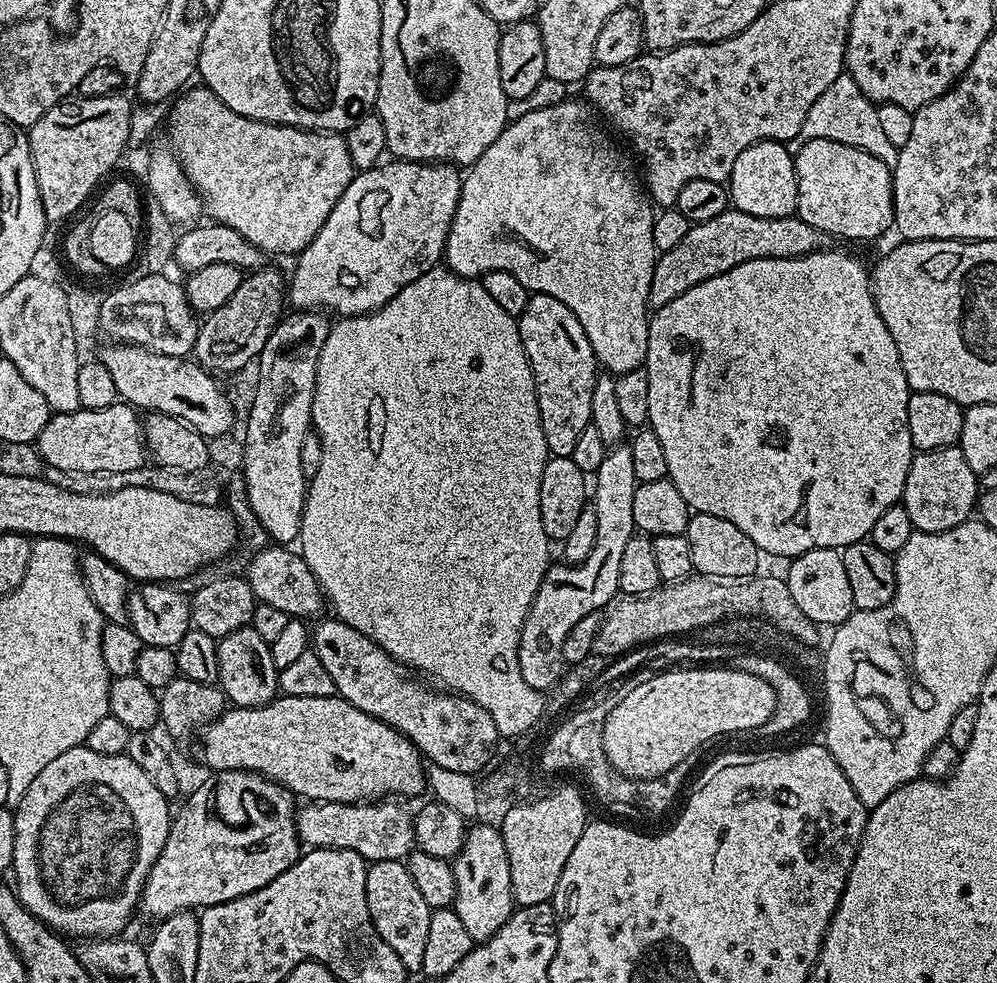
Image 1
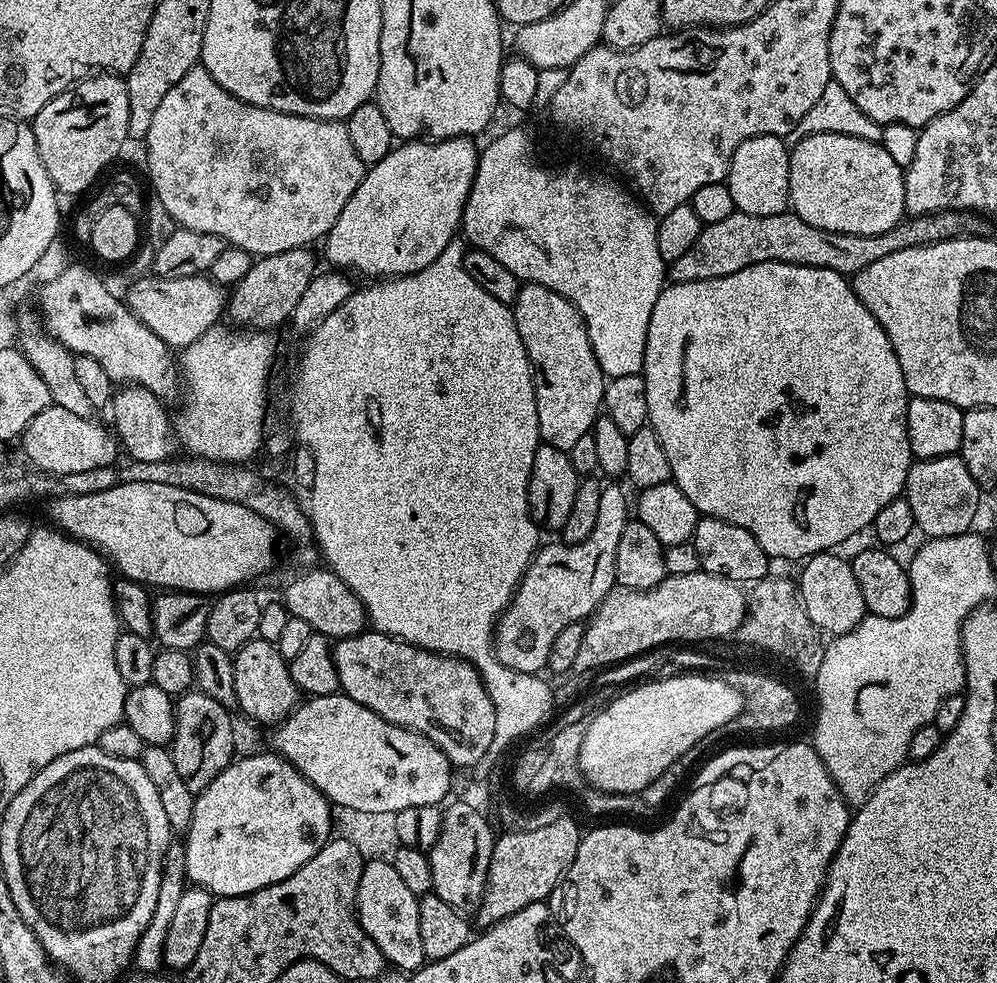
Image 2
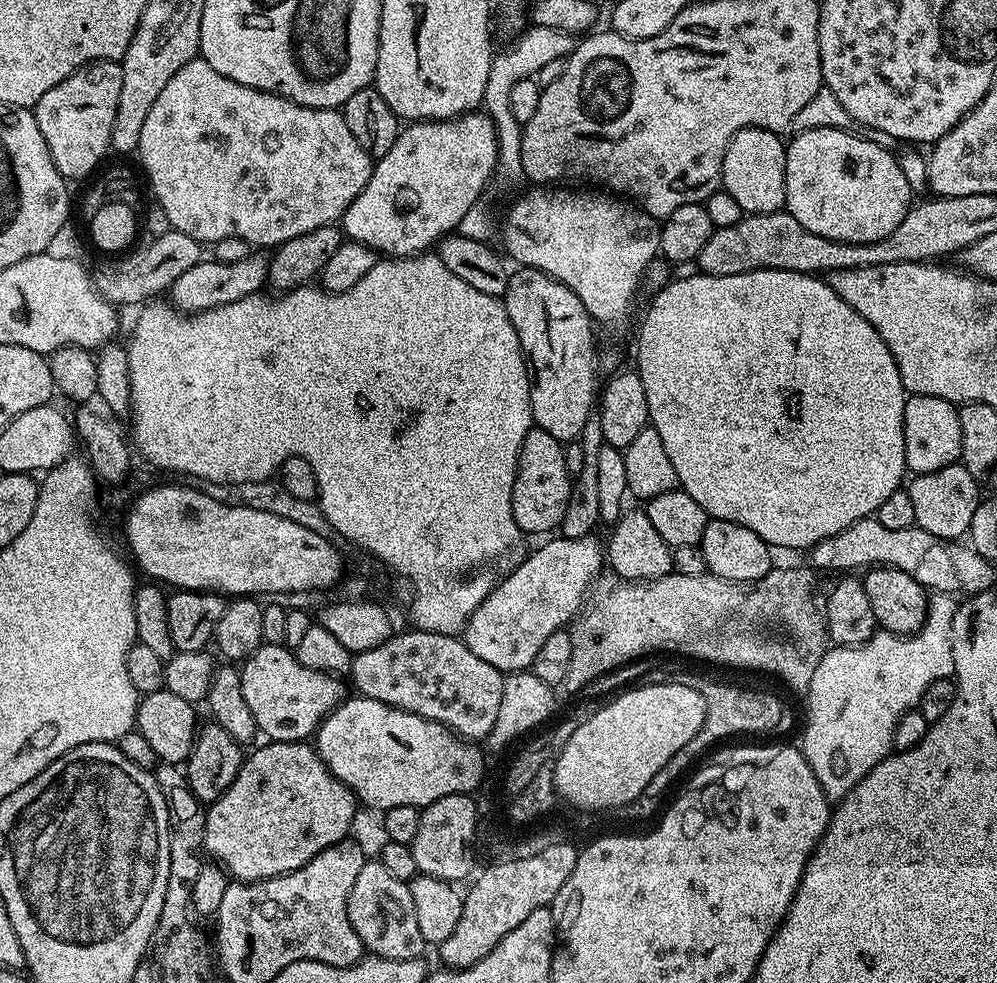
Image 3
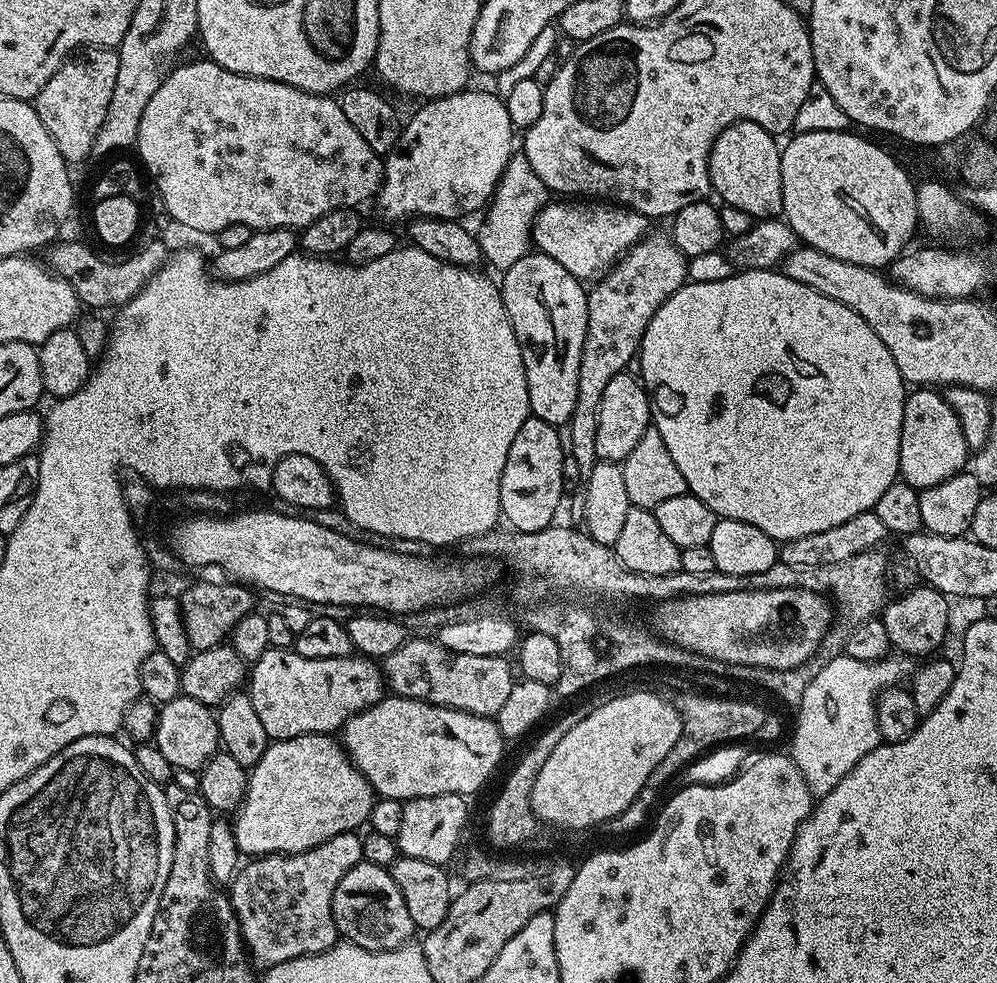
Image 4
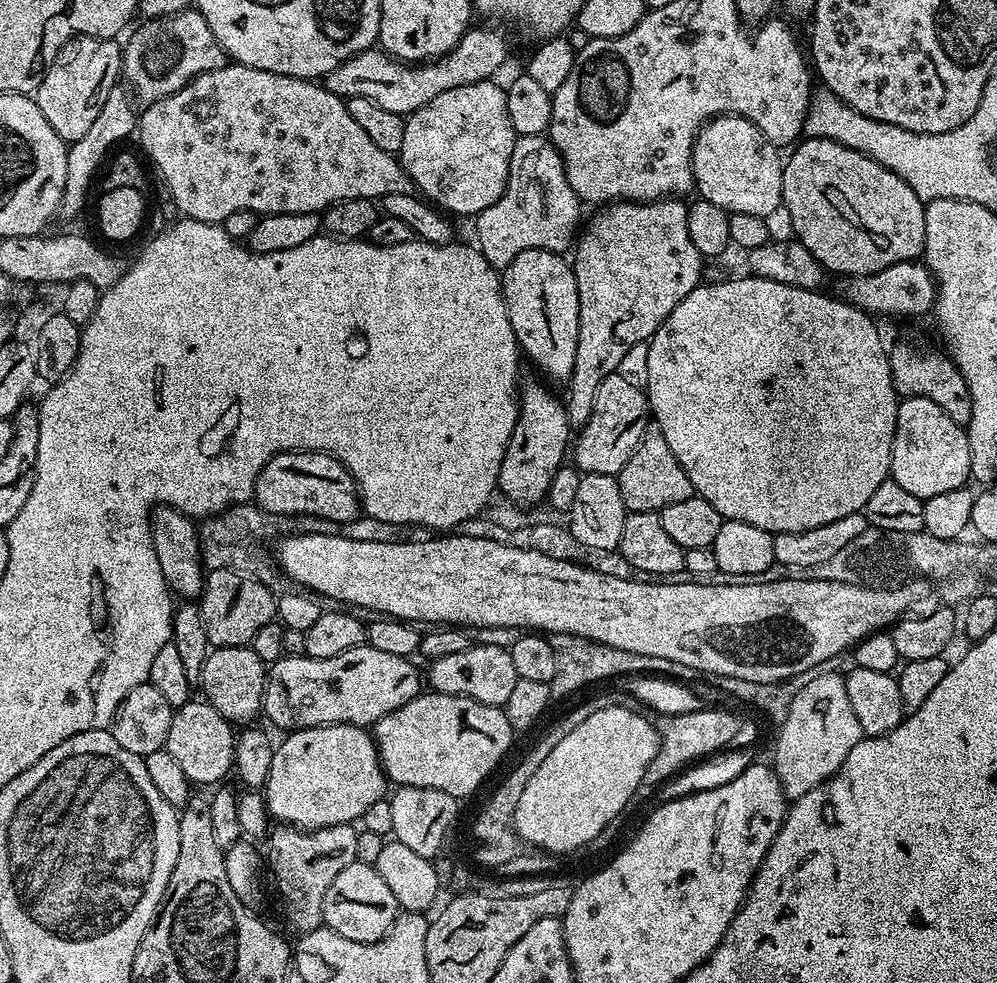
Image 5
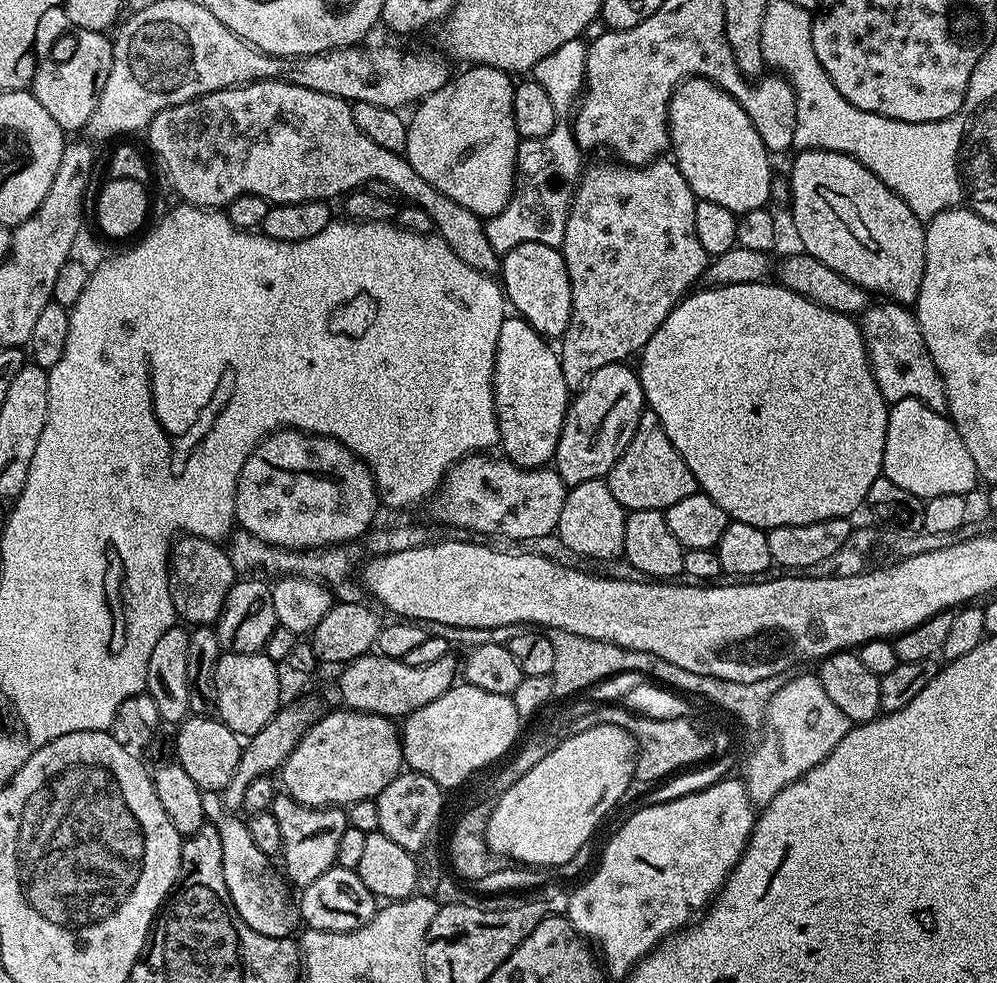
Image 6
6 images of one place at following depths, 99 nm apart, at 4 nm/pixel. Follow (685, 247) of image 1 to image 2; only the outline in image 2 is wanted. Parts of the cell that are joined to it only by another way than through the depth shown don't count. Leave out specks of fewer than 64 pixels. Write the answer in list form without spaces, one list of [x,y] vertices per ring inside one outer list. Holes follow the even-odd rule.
[[[789,210],[782,214],[759,216],[745,212],[732,212],[730,218],[722,222],[705,224],[701,227],[698,238],[682,258],[671,261],[670,276],[675,283],[709,280],[726,274],[734,274],[746,266],[758,262],[786,262],[798,266],[810,266],[822,270],[834,270],[849,278],[858,270],[866,270],[870,262],[886,258],[897,250],[910,246],[933,244],[939,240],[954,240],[957,236],[976,234],[980,229],[981,217],[976,214],[965,215],[963,212],[931,212],[928,216],[905,218],[895,228],[882,234],[838,234],[834,230],[822,230],[802,222],[795,212]]]

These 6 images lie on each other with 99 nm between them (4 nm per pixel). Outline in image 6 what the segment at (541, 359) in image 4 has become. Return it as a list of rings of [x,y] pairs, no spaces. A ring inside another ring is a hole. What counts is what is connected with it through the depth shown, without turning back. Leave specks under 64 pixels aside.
[[[522,242],[522,246],[514,246],[514,250],[503,253],[498,276],[507,303],[516,307],[513,308],[515,315],[530,322],[530,326],[545,338],[563,337],[570,322],[572,291],[570,274],[560,248],[551,248],[542,242]]]

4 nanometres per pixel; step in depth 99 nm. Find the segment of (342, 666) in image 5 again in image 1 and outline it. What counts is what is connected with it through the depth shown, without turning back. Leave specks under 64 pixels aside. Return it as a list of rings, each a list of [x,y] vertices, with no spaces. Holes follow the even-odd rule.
[[[251,626],[226,634],[217,643],[218,686],[223,690],[227,703],[238,708],[253,708],[275,700],[280,687],[278,669],[274,666],[272,646]]]

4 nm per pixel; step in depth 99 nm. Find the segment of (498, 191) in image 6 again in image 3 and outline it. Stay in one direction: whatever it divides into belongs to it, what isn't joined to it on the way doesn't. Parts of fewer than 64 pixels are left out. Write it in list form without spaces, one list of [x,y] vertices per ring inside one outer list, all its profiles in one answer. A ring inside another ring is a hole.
[[[483,111],[465,112],[453,120],[422,120],[401,127],[398,138],[386,154],[373,163],[370,182],[350,202],[342,217],[343,235],[357,240],[388,258],[419,256],[431,246],[439,245],[445,236],[455,233],[459,222],[475,204],[481,203],[488,179],[497,171],[496,156],[499,154],[495,127]]]

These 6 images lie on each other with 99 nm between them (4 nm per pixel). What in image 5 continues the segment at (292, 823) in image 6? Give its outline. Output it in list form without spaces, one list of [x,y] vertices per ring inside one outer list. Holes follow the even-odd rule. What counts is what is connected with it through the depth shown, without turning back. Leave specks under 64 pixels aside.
[[[352,824],[311,830],[301,830],[295,826],[276,826],[271,829],[266,840],[266,868],[272,871],[284,916],[296,934],[313,932],[321,927],[324,919],[322,902],[326,898],[326,890],[330,890],[330,882],[334,882],[334,878],[338,878],[346,866],[357,863],[356,833],[357,829]]]

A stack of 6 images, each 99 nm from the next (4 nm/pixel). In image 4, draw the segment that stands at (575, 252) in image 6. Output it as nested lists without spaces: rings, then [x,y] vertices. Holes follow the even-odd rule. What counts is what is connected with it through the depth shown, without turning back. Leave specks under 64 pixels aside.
[[[649,234],[642,237],[621,260],[617,260],[612,271],[605,272],[591,285],[588,292],[588,337],[582,350],[582,366],[578,370],[578,402],[574,404],[574,414],[566,425],[566,440],[570,445],[570,454],[574,462],[578,462],[581,473],[586,474],[594,470],[598,463],[596,454],[598,410],[602,406],[602,390],[606,390],[606,382],[610,382],[610,378],[614,378],[619,372],[625,371],[631,360],[633,363],[637,359],[640,343],[646,334],[646,326],[650,326],[650,318],[654,318],[662,302],[672,297],[689,279],[688,264],[689,257],[680,253],[671,235]]]

